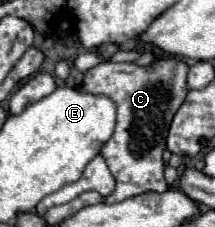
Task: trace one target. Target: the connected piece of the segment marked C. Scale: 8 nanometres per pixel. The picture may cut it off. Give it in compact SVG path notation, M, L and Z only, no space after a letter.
M158 58L154 66L138 66L134 62L102 62L94 68L90 68L84 74L82 82L82 92L90 94L104 94L116 102L118 108L118 122L112 138L102 146L102 156L106 158L106 164L110 166L110 172L116 178L116 190L104 198L106 204L116 204L126 198L144 194L144 192L166 192L170 186L164 180L164 162L162 162L162 152L166 148L166 134L170 128L170 122L178 110L178 106L184 102L188 86L186 86L186 74L188 66L184 62L172 60L172 58Z

